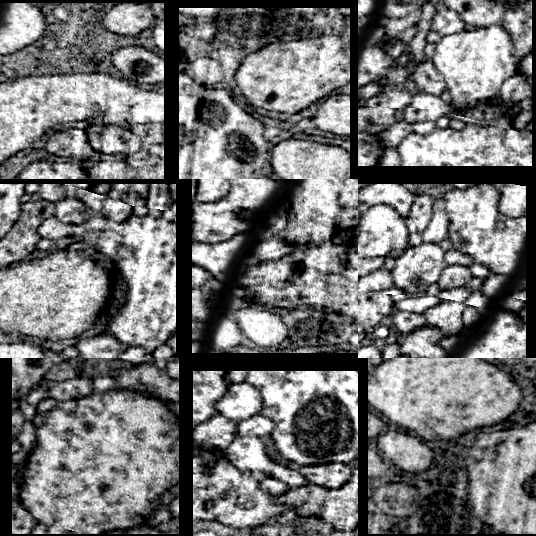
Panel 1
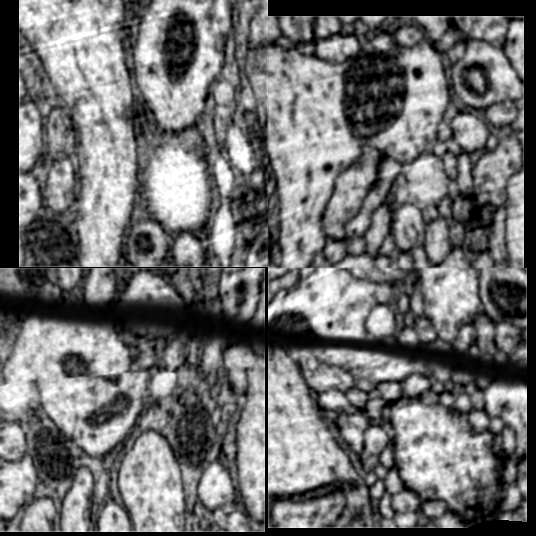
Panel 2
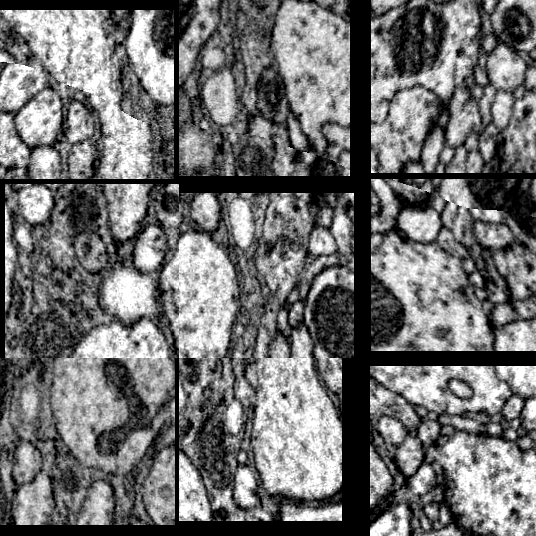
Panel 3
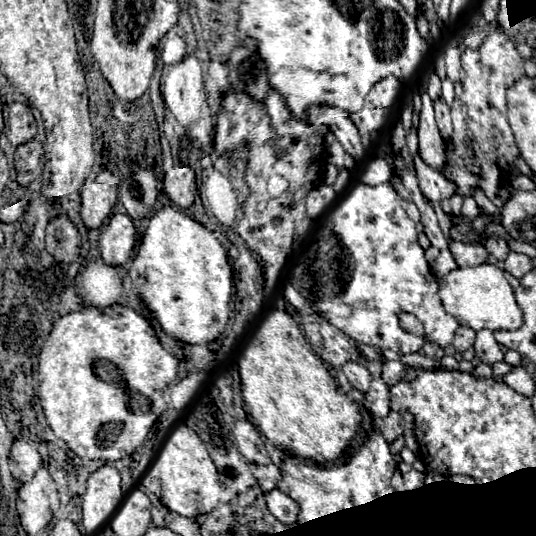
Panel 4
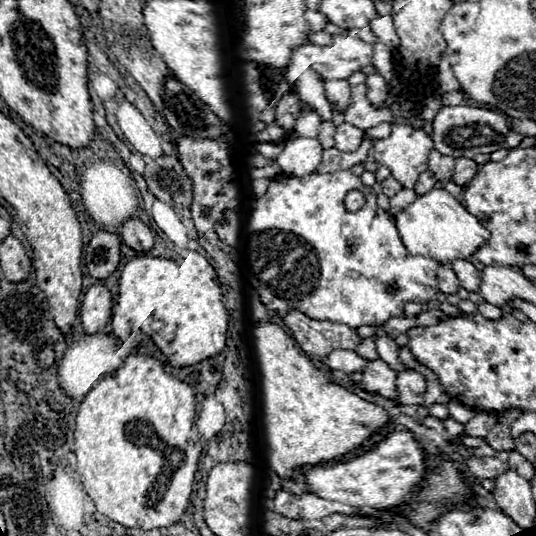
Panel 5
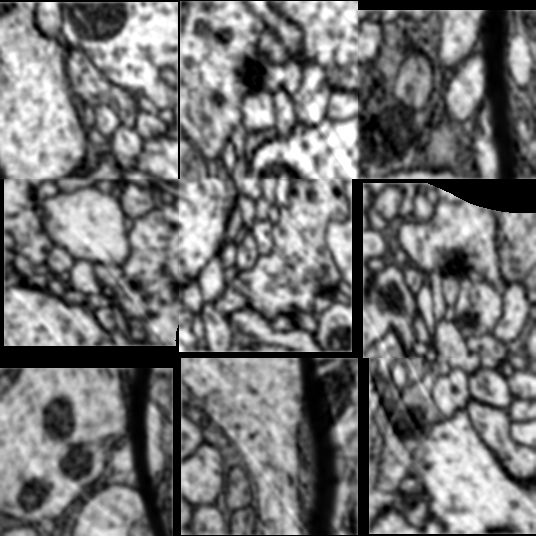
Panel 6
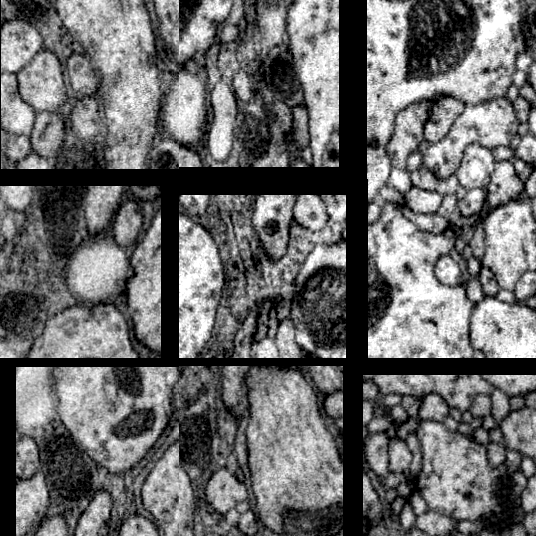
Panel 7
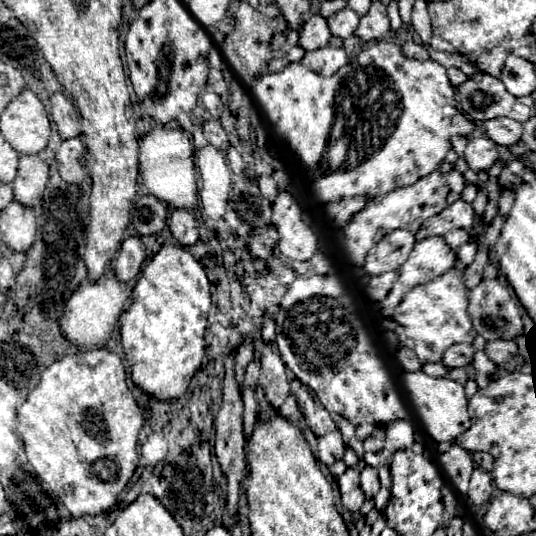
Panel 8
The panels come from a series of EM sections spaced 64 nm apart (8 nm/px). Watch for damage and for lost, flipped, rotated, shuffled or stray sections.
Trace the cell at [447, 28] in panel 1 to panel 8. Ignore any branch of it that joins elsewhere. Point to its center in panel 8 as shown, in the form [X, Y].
[499, 352]

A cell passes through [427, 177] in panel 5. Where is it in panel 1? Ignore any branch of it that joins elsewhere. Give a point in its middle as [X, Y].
[425, 75]

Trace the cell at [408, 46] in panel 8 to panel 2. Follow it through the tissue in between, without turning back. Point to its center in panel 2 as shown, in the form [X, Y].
[408, 36]

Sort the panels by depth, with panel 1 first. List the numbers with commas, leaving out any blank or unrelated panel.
1, 6, 4, 3, 5, 2, 7, 8

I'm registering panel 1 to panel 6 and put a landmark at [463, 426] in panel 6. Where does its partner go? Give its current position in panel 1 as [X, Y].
[211, 251]

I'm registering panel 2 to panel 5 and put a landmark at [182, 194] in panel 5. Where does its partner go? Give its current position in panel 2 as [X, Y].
[251, 220]

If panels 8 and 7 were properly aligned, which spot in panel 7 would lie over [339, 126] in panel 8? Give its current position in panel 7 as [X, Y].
[419, 40]

